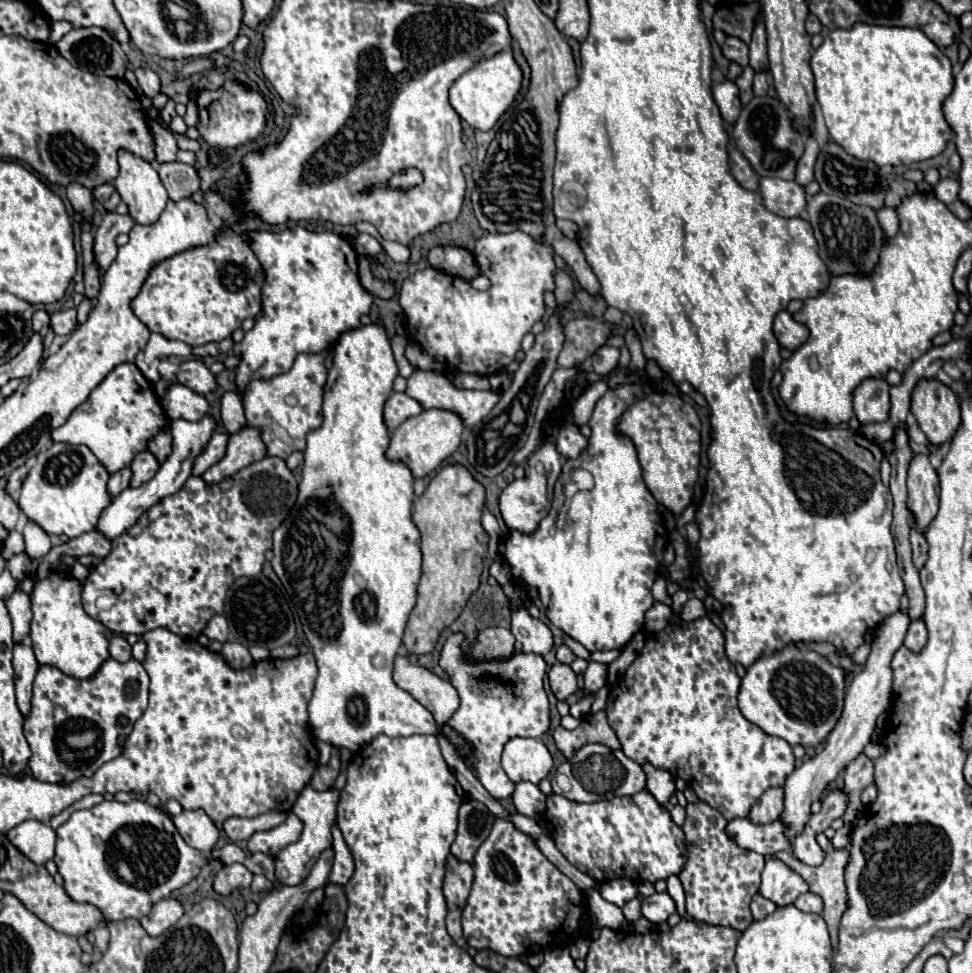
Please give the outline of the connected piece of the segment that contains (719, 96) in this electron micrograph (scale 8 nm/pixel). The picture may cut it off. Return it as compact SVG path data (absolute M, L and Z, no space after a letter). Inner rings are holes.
M724 80L720 84L714 84L712 88L714 100L722 112L722 118L730 124L734 124L736 116L740 114L740 98L738 98L738 86L732 80Z

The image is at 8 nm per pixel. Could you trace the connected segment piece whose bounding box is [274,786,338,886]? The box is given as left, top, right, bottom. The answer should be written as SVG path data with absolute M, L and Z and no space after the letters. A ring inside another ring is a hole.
M306 786L296 804L292 806L292 812L304 822L304 830L302 830L302 836L298 842L286 846L276 858L276 880L282 884L282 886L296 886L296 884L302 884L306 878L308 878L308 872L312 870L312 866L316 864L318 856L332 846L332 824L336 822L336 804L338 804L338 792L336 790L326 790L326 792L318 792L310 786Z

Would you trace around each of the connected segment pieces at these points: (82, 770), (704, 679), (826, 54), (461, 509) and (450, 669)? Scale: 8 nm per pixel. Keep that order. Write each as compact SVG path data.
M108 658L100 666L98 674L88 680L74 680L54 666L40 666L34 678L32 710L24 720L24 736L32 750L30 770L34 778L50 784L70 784L82 776L94 776L102 764L120 756L124 750L124 740L130 736L134 722L144 714L148 706L148 684L150 680L142 662L134 658L124 664Z
M710 618L694 622L676 620L646 638L644 648L628 666L622 680L608 694L608 724L622 742L624 754L638 764L652 764L682 778L702 802L718 810L726 820L746 818L750 806L774 786L782 786L794 770L792 746L776 736L764 734L748 722L738 708L740 678L724 654L724 634Z
M856 22L852 28L836 28L824 38L822 46L812 54L810 66L812 66L812 72L814 72L814 80L816 80L816 98L818 98L818 104L822 108L830 138L836 144L840 144L850 156L856 156L858 160L870 160L870 162L874 162L878 166L886 166L886 164L890 164L890 166L908 166L912 162L934 158L946 148L946 142L948 142L952 130L946 124L946 118L944 118L944 112L942 112L942 104L952 94L952 88L954 88L952 66L950 66L950 60L940 52L940 48L926 34L922 34L920 30L916 30L916 28L870 26L870 24L860 24L860 22Z
M464 466L442 468L428 484L426 492L414 502L412 522L422 534L422 578L418 602L404 632L408 654L428 654L436 646L440 632L450 626L478 588L482 560L488 550L488 532L480 524L484 510L484 486L478 484Z
M454 632L442 646L440 668L446 672L450 684L458 690L460 708L448 720L448 726L470 744L472 752L464 756L466 766L476 772L480 784L490 792L492 798L510 798L514 782L506 776L500 766L504 744L514 736L540 738L550 726L548 696L544 690L546 662L542 656L514 652L508 660L470 660L470 652L462 648L464 634Z

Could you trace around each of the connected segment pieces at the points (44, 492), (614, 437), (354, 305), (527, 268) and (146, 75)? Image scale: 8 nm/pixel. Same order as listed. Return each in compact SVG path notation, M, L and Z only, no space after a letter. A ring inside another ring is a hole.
M56 442L36 456L36 464L30 468L16 504L24 516L38 524L46 534L66 534L68 538L76 538L94 530L100 512L110 504L110 496L106 492L108 478L108 472L86 446Z
M626 384L608 390L596 402L588 422L592 428L590 446L576 460L566 460L562 466L548 516L538 524L536 532L524 534L512 530L504 540L504 560L510 564L512 580L538 590L548 620L580 642L588 652L624 648L630 638L644 628L644 614L654 606L650 588L660 574L656 542L666 542L666 528L654 496L642 482L642 468L634 444L614 432L622 412L642 398L646 390L648 384ZM572 466L580 466L594 476L594 490L574 495L570 504L572 512L568 512L566 520L568 524L558 528L564 486L569 482ZM576 506L580 506L580 510L576 510Z
M302 226L280 232L252 232L250 246L266 272L262 286L262 312L256 324L246 332L240 344L234 344L234 354L240 356L236 368L236 384L242 392L252 378L272 378L288 372L300 352L324 352L336 344L340 334L360 326L360 316L368 314L372 294L358 280L358 254L346 238L334 232L308 232Z
M522 230L514 232L488 232L484 234L474 248L474 258L484 276L490 278L492 286L486 292L478 290L465 291L454 286L454 277L436 268L424 268L416 274L408 276L402 282L398 300L406 314L408 322L408 336L412 342L422 346L436 362L444 364L448 370L464 372L464 374L480 374L490 376L496 372L504 372L506 366L514 360L516 352L520 350L524 334L532 330L532 326L542 320L546 306L544 306L544 292L552 290L552 276L556 272L554 266L554 252L540 240L528 236Z
M138 68L136 78L138 78L138 84L146 96L154 98L160 92L160 80L150 68Z

